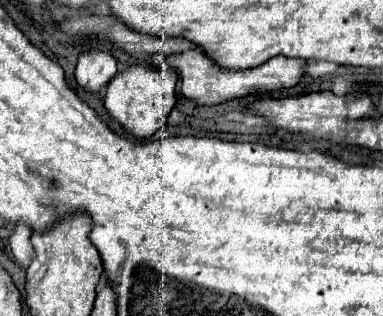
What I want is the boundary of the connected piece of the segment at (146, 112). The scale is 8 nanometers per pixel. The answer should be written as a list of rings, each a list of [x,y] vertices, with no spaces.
[[[132,65],[110,81],[104,103],[110,115],[116,117],[130,133],[136,137],[150,137],[166,123],[172,107],[176,105],[176,83],[178,75],[172,69]]]

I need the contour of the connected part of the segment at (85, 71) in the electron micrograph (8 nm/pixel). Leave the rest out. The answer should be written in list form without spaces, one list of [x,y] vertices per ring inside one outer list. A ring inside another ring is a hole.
[[[86,51],[78,57],[76,79],[88,91],[102,89],[116,75],[116,59],[110,51]]]

